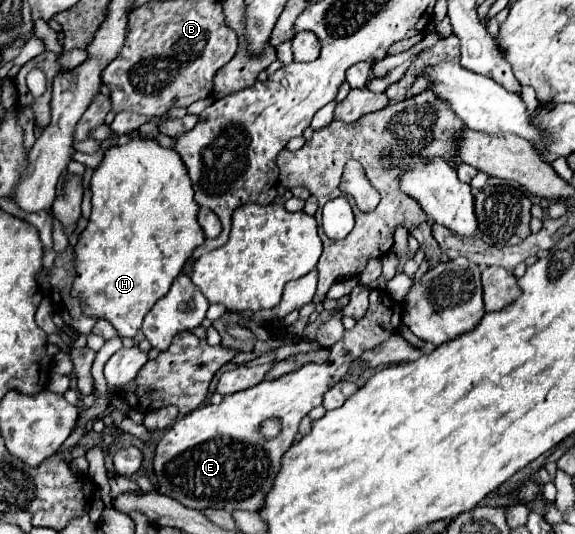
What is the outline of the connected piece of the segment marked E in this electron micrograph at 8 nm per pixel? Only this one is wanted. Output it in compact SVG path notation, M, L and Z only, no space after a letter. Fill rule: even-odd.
M372 290L364 318L360 318L352 330L344 332L344 342L340 340L330 348L330 358L326 362L308 362L300 370L284 374L274 382L264 380L248 390L228 394L218 406L200 406L182 416L166 430L156 446L154 474L158 492L196 510L212 506L228 512L236 508L256 512L256 508L262 506L262 496L266 496L266 490L270 490L270 484L278 474L282 454L294 442L300 420L312 408L322 404L324 392L348 374L350 366L362 358L362 352L388 340L400 324L400 302L394 302L382 290ZM272 416L282 420L282 430L274 440L266 442L256 428L262 420Z

